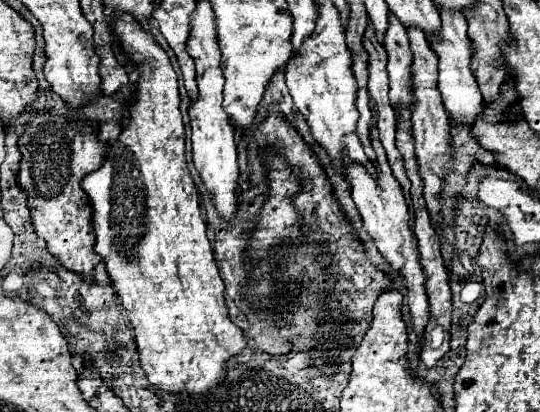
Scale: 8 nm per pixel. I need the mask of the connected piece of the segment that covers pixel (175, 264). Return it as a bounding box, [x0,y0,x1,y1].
[83,16,247,394]

